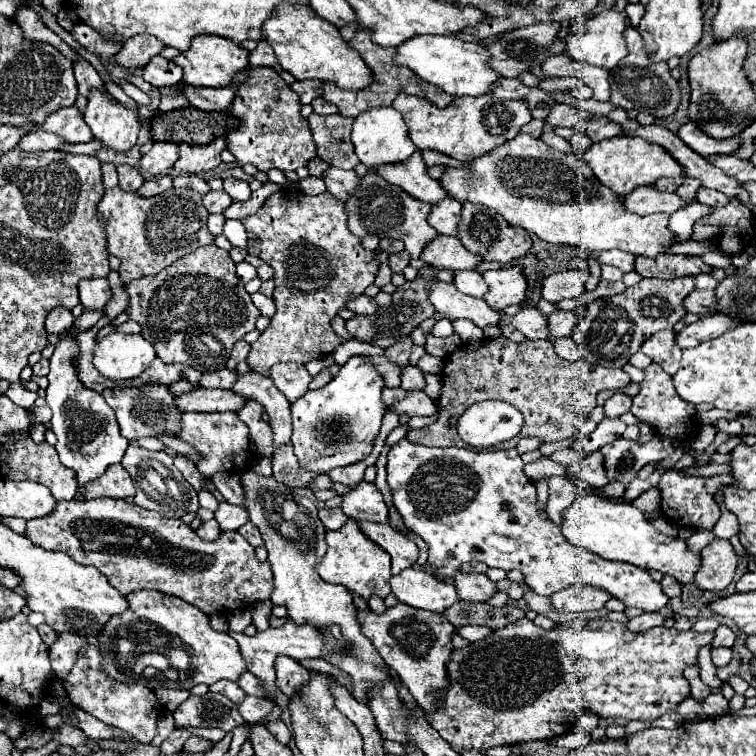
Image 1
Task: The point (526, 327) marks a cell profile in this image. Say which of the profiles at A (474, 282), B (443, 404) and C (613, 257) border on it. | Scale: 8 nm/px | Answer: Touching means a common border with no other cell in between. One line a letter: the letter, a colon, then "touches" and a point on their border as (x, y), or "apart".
A: apart
B: touches (538, 338)
C: apart

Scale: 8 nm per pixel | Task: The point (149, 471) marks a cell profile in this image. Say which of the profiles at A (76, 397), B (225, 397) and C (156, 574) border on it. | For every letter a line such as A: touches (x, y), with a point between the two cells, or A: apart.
A: touches (124, 453)
B: apart
C: touches (155, 511)

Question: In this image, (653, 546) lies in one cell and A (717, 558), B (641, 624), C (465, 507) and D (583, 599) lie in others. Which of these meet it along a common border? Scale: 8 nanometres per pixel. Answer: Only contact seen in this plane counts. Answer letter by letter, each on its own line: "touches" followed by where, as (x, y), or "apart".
A: touches (698, 568)
B: apart
C: touches (597, 553)
D: apart

